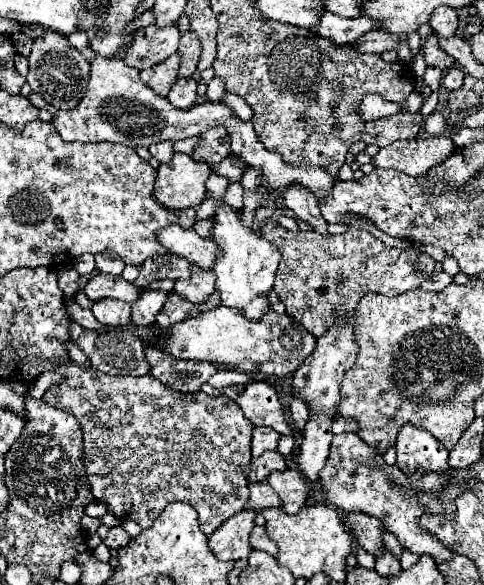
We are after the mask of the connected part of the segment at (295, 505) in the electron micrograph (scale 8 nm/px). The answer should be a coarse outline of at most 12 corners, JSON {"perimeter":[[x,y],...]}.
{"perimeter":[[297,470],[273,472],[267,482],[283,512],[297,514],[309,498]]}

